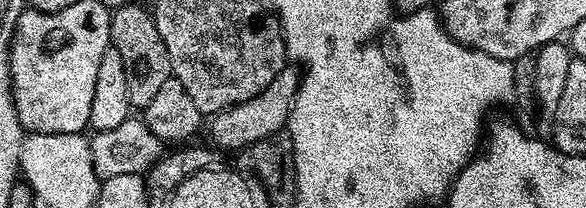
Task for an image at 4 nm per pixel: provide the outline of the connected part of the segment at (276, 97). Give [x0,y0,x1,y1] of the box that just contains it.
[212,67,302,149]

